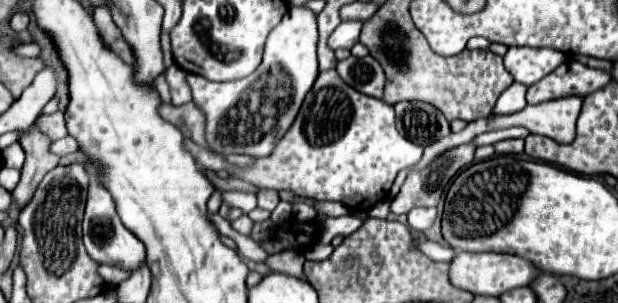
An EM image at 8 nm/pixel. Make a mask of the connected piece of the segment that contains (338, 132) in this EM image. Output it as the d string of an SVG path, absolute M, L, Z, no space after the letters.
M324 70L318 74L316 84L312 86L312 94L306 96L296 122L292 124L290 132L278 142L278 148L266 158L258 158L254 162L254 168L250 172L238 172L238 168L230 168L218 154L208 152L206 148L198 148L190 138L184 138L184 148L194 156L194 160L208 168L208 170L226 170L232 176L238 176L242 180L248 180L256 184L258 188L272 188L272 190L292 190L296 196L314 198L314 200L334 200L342 202L352 212L368 212L374 208L380 200L384 200L390 192L390 186L396 178L396 174L402 168L414 166L422 158L422 146L412 146L394 126L394 108L386 104L384 100L370 98L366 94L356 92L352 86L348 86L336 70Z

